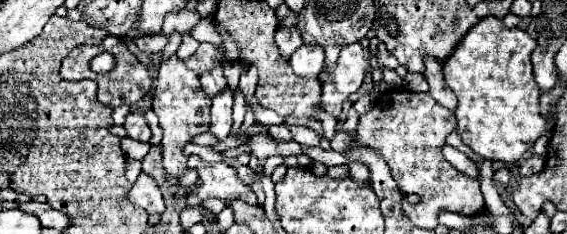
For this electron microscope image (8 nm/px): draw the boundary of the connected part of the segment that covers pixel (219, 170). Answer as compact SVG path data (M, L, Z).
M189 155L187 165L189 169L195 169L201 179L201 185L187 197L187 203L191 207L201 205L209 197L223 199L223 201L231 201L239 197L239 199L245 199L247 203L253 203L253 205L257 203L257 195L243 185L243 181L237 177L237 171L229 167L225 161L207 165L201 157Z

